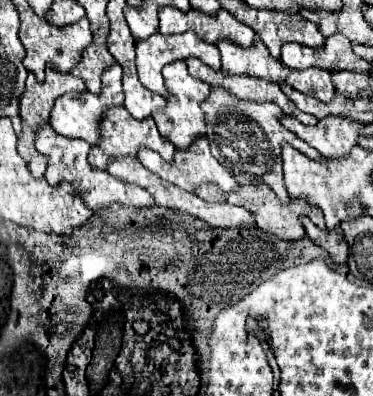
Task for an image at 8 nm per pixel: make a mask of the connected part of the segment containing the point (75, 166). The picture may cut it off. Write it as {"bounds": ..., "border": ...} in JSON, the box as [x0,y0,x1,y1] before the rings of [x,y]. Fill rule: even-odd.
{"bounds":[34,124,154,210],"border":[[[44,124],[42,128],[36,130],[36,136],[34,136],[34,146],[40,154],[46,156],[46,172],[44,172],[44,178],[50,182],[50,184],[60,184],[60,180],[66,180],[70,182],[74,188],[76,188],[76,194],[80,198],[84,198],[84,202],[92,208],[92,210],[98,210],[98,208],[108,208],[112,202],[116,204],[124,204],[124,206],[134,206],[134,208],[144,208],[144,206],[152,206],[154,200],[152,200],[152,194],[146,192],[144,188],[136,186],[136,184],[128,184],[124,180],[118,180],[114,178],[112,174],[108,174],[106,170],[96,170],[88,164],[88,152],[90,152],[90,146],[84,142],[84,140],[78,140],[78,138],[64,138],[60,134],[56,134],[52,130],[50,124]]]}

